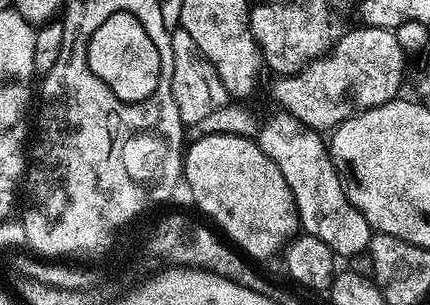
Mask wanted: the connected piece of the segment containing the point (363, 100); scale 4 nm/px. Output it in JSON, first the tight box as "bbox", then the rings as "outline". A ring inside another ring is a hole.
{"bbox":[273,24,406,132],"outline":[[[364,24],[358,25],[358,30],[349,30],[345,35],[334,41],[333,47],[328,54],[317,58],[311,64],[299,71],[297,74],[287,74],[276,79],[273,86],[273,94],[284,113],[295,116],[304,126],[318,132],[332,131],[343,120],[354,118],[355,115],[370,110],[376,106],[382,106],[392,102],[394,98],[402,93],[401,81],[405,78],[406,53],[401,49],[399,40],[394,31],[375,28]]]}

